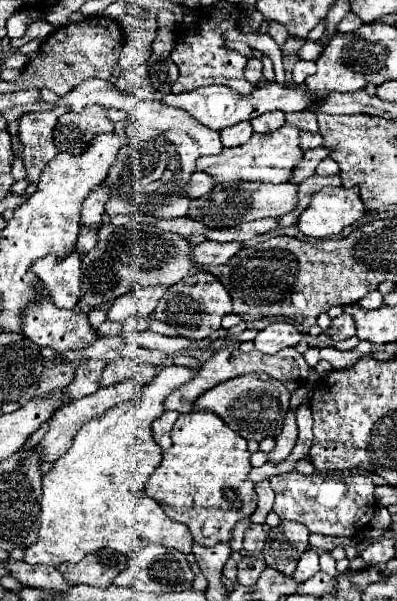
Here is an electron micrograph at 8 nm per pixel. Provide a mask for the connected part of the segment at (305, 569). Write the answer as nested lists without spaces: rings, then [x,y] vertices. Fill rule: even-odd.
[[[307,549],[307,551],[301,555],[299,563],[297,563],[297,569],[295,569],[295,573],[293,573],[293,579],[299,581],[299,583],[303,583],[303,581],[311,579],[317,571],[319,571],[319,553],[313,551],[313,549]]]

